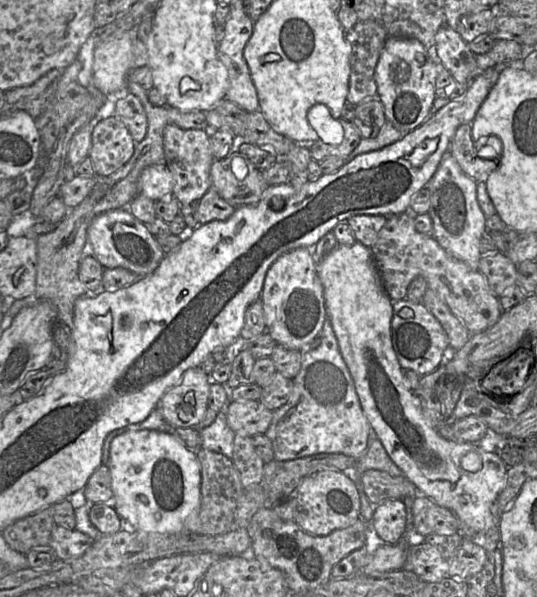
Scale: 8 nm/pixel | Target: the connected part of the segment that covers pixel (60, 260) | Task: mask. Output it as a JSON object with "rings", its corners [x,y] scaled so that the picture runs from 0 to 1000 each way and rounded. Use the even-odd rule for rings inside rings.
{"rings":[[[244,122],[238,129],[236,147],[240,156],[250,157],[268,178],[276,218],[270,231],[253,241],[251,253],[242,268],[214,290],[182,296],[181,308],[169,323],[142,347],[128,350],[127,358],[108,375],[106,382],[95,389],[69,395],[69,459],[65,494],[71,503],[93,504],[106,519],[106,536],[125,543],[130,551],[136,549],[138,508],[149,496],[162,492],[160,481],[147,467],[149,436],[164,422],[162,384],[169,370],[182,360],[210,350],[236,347],[238,342],[257,327],[257,302],[264,285],[279,276],[307,275],[307,258],[304,243],[304,224],[309,209],[315,206],[313,179],[289,178],[276,164],[276,152],[263,142],[244,134]]]}

